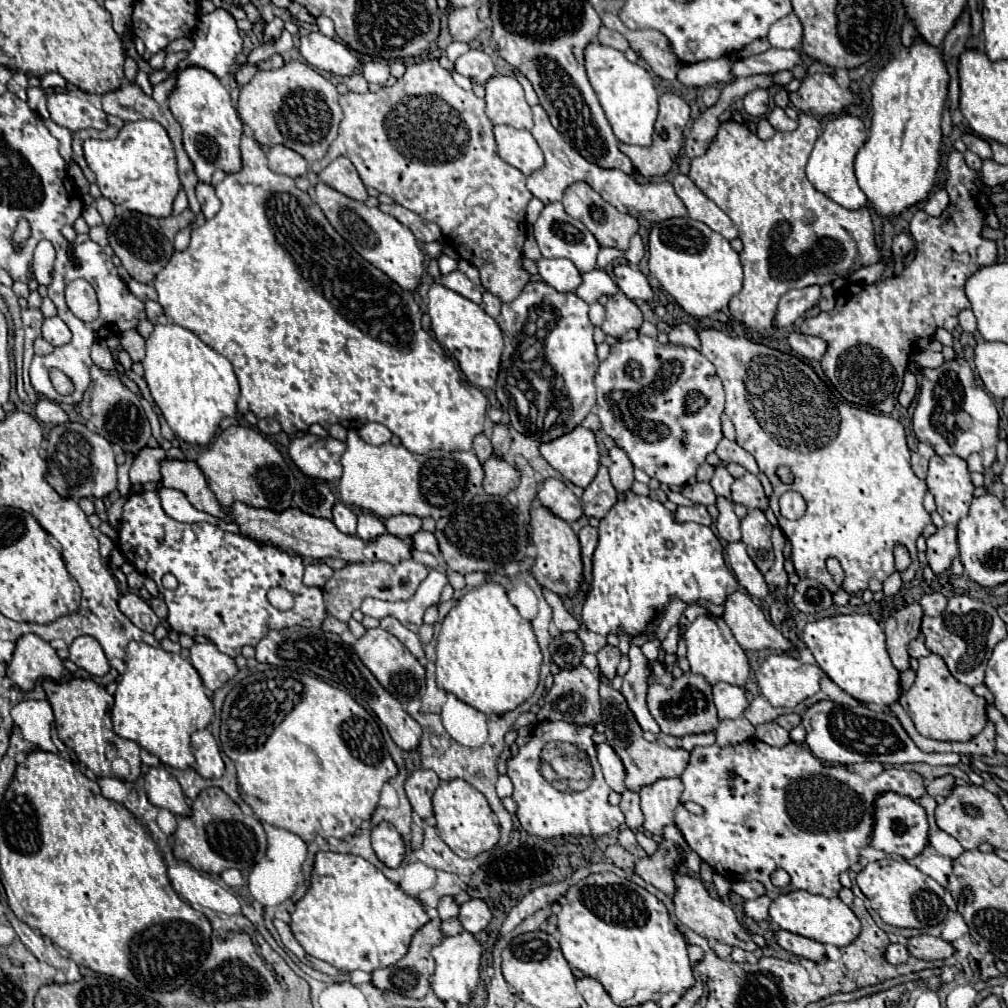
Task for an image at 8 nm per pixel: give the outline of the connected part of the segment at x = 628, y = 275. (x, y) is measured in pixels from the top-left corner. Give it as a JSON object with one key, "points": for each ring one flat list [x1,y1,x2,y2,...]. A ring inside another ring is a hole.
{"points":[[617,265,613,269,613,279,629,299,643,299,643,301,653,299,653,289,651,289,647,277,637,267]]}

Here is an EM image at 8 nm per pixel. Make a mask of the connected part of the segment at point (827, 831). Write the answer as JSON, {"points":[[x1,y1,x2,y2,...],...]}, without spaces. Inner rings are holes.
{"points":[[757,739,727,747,695,747,689,753,689,765,683,771,681,781,685,789,679,807,675,809,675,825,683,833,687,845,701,857,701,861,711,865,711,869,725,879,759,881,771,895,805,889,809,893,837,897,843,887,839,883,839,875,861,859,859,849,867,847,871,841,875,799,887,791,899,793,909,799,921,799,925,795,925,783,919,773,885,769,873,779,863,779,859,773,847,771,841,765,825,765,803,745,789,743,777,749],[687,801,699,803,705,813,689,813,683,805],[779,867,791,875,791,885,787,885,785,889,777,889,769,879,769,875]]}

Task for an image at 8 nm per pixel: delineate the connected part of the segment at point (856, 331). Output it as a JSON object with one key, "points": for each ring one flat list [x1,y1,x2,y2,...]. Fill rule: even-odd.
{"points":[[959,151,949,155,947,169,949,179,945,189,949,191,951,203,945,213,941,217,929,217,925,211,917,211,911,219,911,235,917,243,917,255,911,265,899,277,883,279,877,285,847,283,837,291,833,311,805,319,801,325,805,335,821,337,827,343,821,369,851,405,891,413,903,385,905,365,917,351,915,341,919,337,933,337,939,327,953,331,959,325,959,311,971,307,965,295,965,281,997,259,995,241,983,239,981,229,983,225,999,229,999,219,991,207,981,209,977,205,977,173,967,167],[945,251,967,253,969,263,945,259],[881,355,889,363,881,363]]}

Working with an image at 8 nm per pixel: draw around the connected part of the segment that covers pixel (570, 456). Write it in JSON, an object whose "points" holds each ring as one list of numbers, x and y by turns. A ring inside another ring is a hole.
{"points":[[581,425,555,441,543,443,541,455,567,481,579,487,587,487,593,481,601,457,595,433]]}

